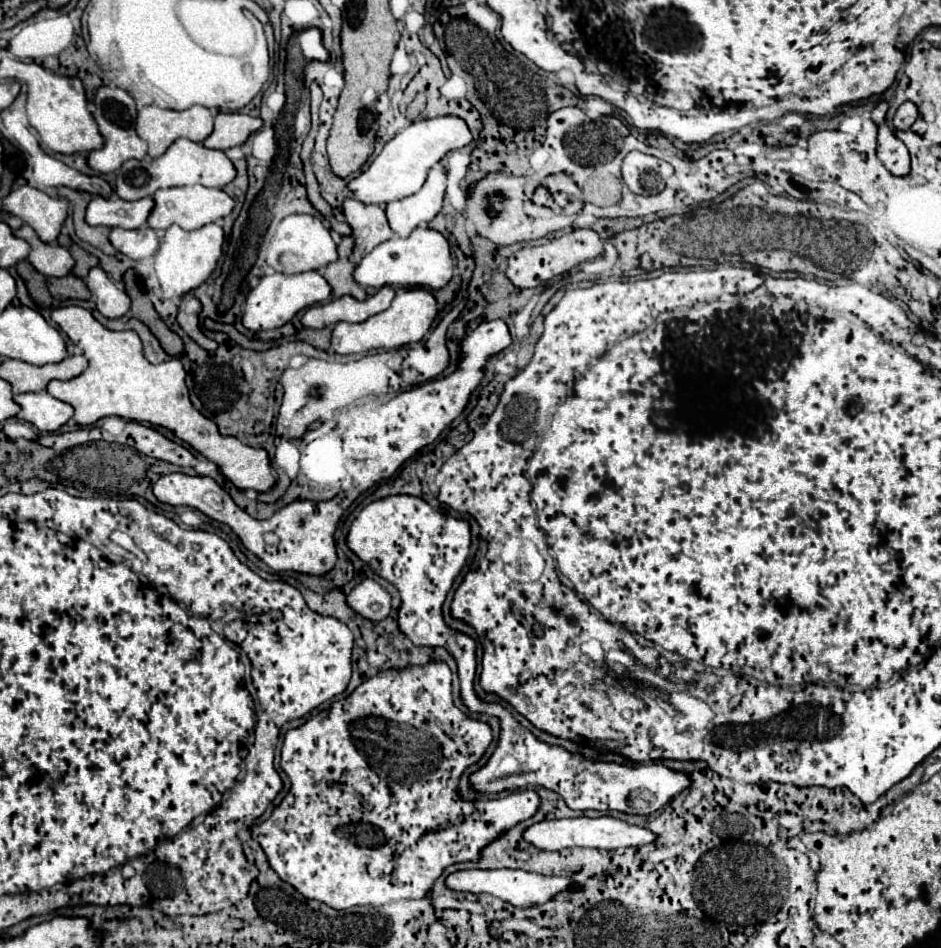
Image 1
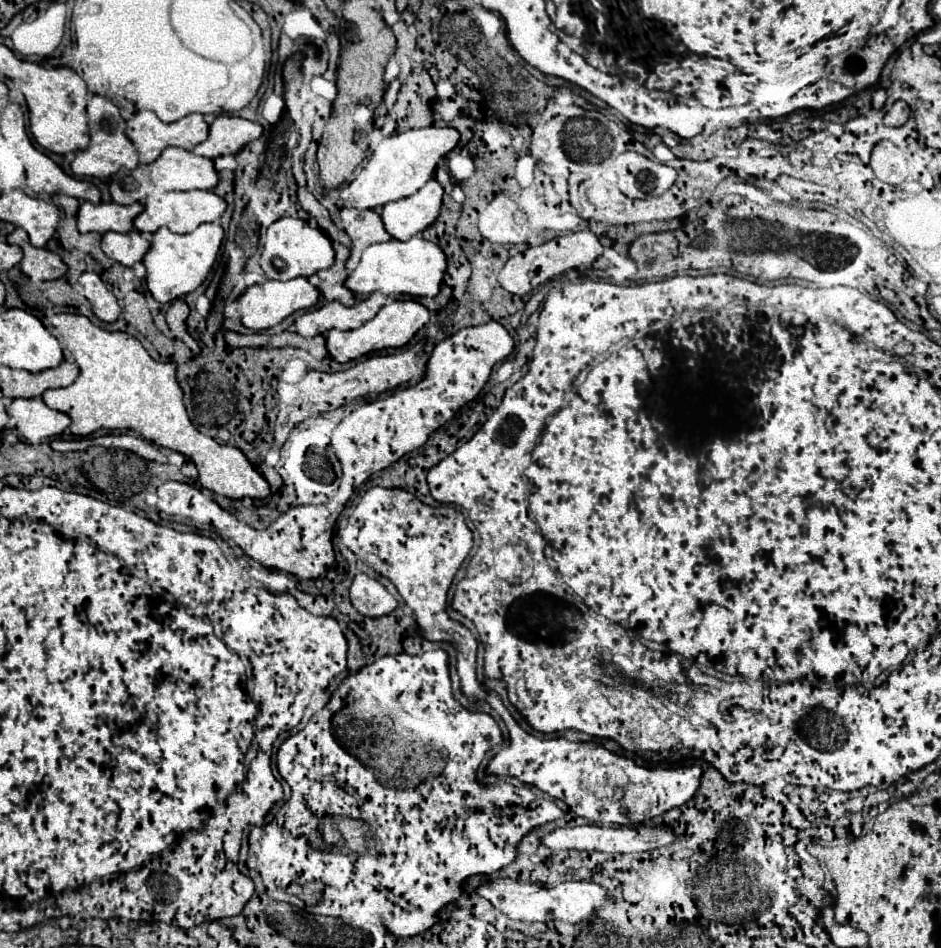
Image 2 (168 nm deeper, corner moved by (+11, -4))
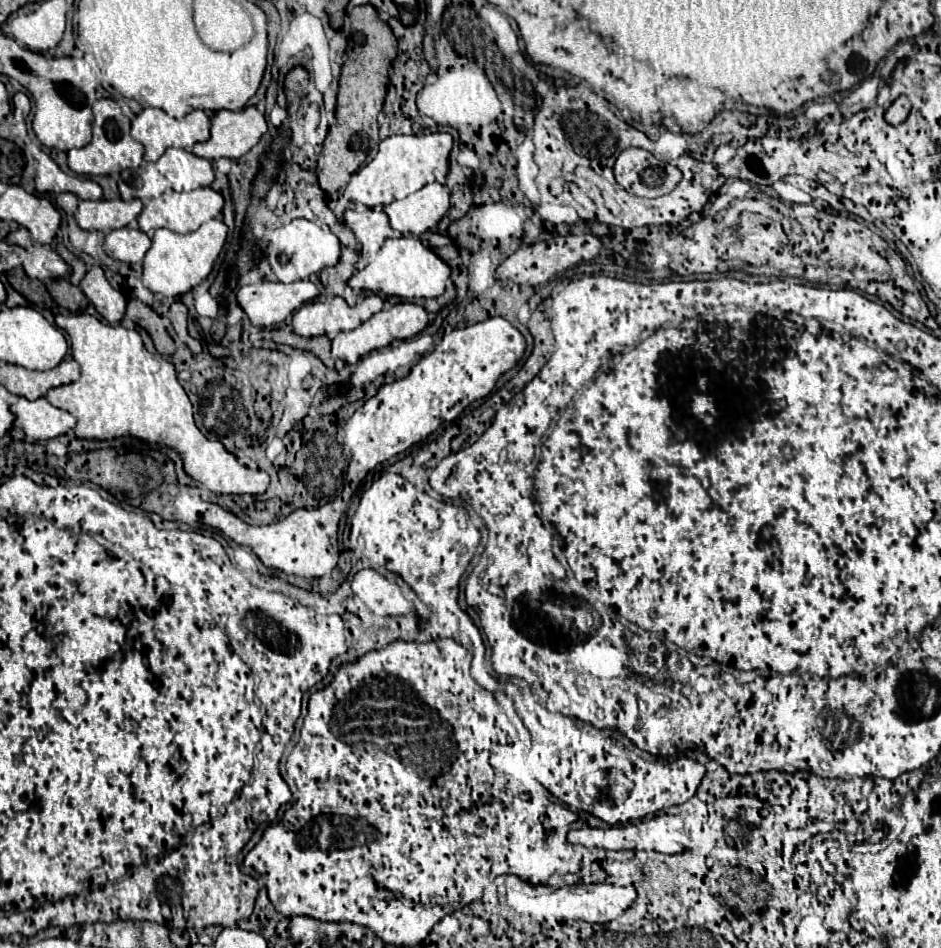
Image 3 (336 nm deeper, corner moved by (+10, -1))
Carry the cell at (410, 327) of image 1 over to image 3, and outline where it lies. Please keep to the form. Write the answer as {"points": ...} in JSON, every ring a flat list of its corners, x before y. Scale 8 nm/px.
{"points":[[399,302,393,306,383,308,381,312,377,312,375,316,371,316,367,322,363,322,359,328,349,330,349,332,339,332,333,338,333,356,347,362,347,364,355,364,363,354,377,350,377,348,385,348,387,344,395,342,395,340,405,340,411,338,415,334,419,334,423,328,427,328,429,318,423,306,419,304,411,304,411,302]]}

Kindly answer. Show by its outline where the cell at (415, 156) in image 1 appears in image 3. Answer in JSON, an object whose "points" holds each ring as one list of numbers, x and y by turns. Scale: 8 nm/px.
{"points":[[445,132,389,136,379,142,377,156,351,176,347,184,347,194,353,202,361,202,365,206,387,206,393,200,401,200,417,192,423,184,435,182,435,172,447,174,451,146,453,138]]}

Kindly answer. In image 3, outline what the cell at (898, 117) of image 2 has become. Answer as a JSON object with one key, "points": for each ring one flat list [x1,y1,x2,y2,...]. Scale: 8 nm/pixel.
{"points":[[899,96,899,98,891,104,891,108,885,112,885,120,887,120,889,124,897,126,897,124,901,124,901,122,907,120,909,110,911,110,909,98,907,98,907,96]]}

